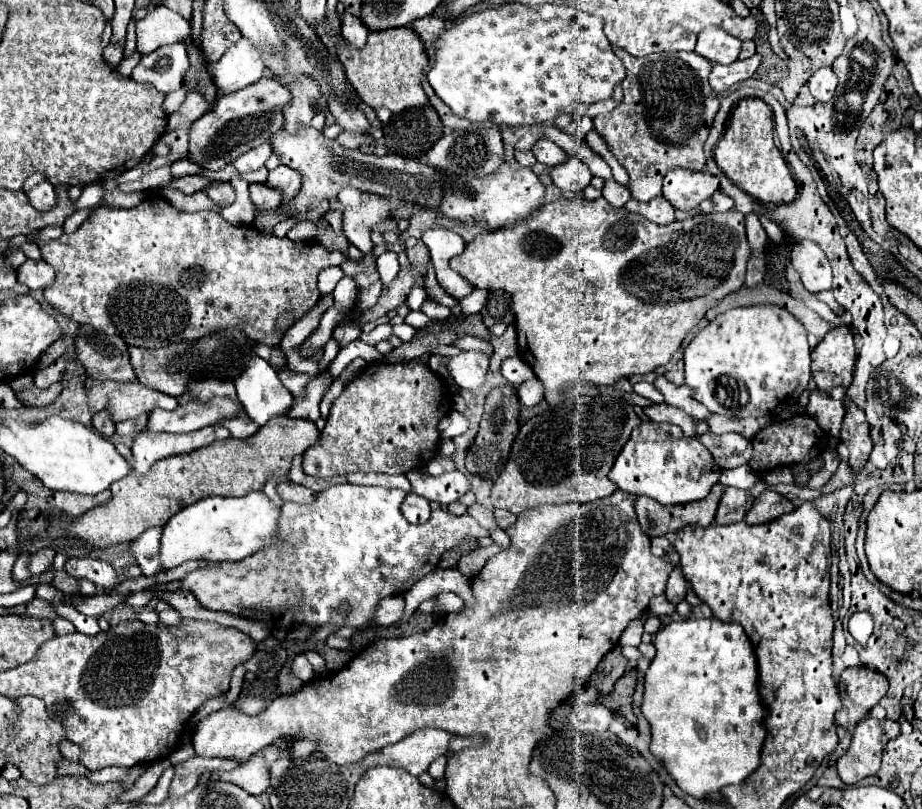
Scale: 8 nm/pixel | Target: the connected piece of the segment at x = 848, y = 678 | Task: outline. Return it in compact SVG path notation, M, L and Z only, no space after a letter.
M863 665L845 669L839 679L843 709L835 715L837 725L853 729L879 703L879 699L887 693L887 687L889 681L879 671Z

